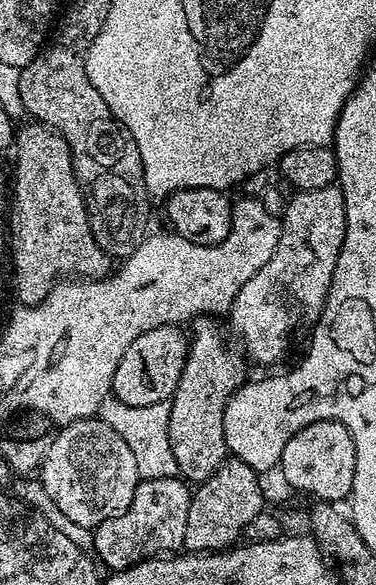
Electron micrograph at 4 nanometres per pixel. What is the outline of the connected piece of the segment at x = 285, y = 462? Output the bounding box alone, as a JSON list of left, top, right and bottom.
[278,421,355,503]

